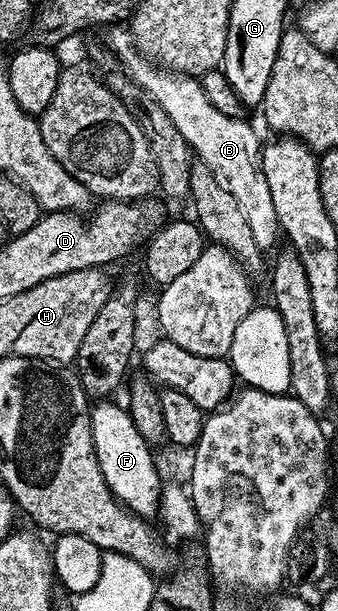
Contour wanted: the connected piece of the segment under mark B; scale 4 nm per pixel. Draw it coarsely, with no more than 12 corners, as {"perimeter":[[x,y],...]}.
{"perimeter":[[110,32],[126,73],[169,114],[233,194],[264,254],[281,240],[263,144],[205,98]]}

